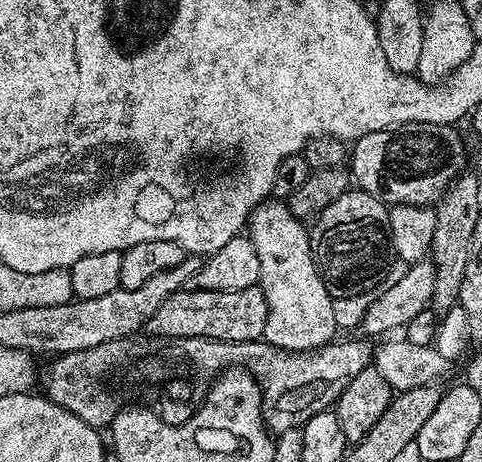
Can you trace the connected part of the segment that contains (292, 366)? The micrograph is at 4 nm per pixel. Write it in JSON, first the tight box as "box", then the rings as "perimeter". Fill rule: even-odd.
{"box":[220,339,374,435],"perimeter":[[[263,339],[258,341],[220,341],[224,357],[240,357],[241,364],[261,381],[264,392],[261,405],[266,416],[267,428],[276,435],[288,430],[302,429],[318,413],[327,412],[352,379],[371,366],[374,347],[366,341],[333,340],[322,348],[290,353],[274,347]]]}

